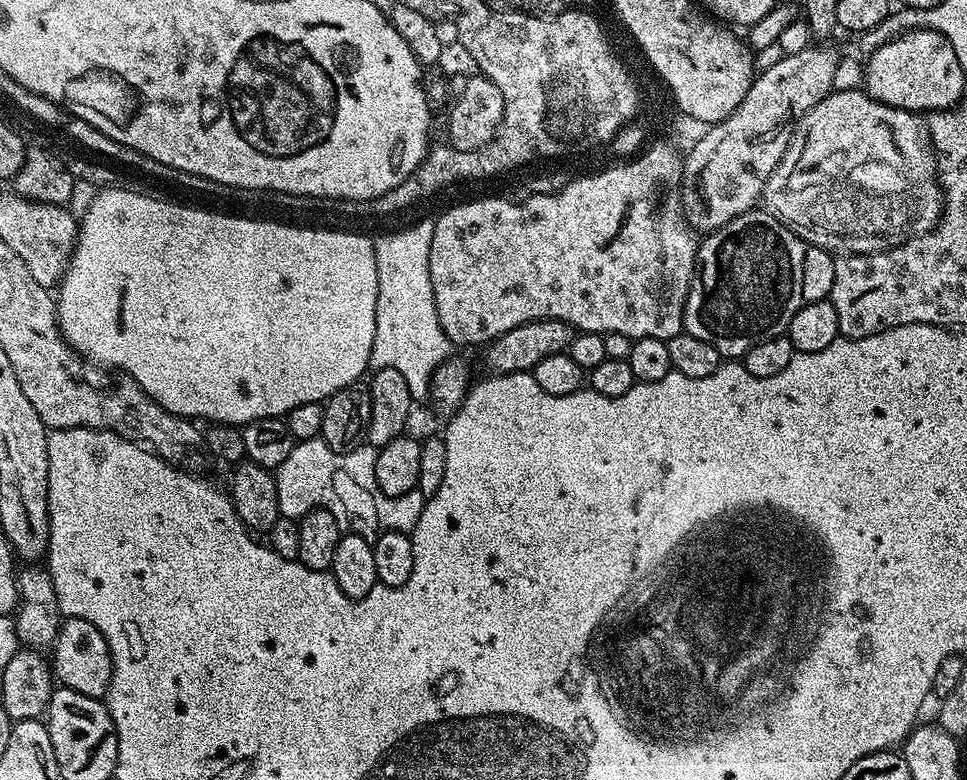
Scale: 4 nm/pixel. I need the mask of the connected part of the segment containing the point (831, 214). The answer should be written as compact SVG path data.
M857 88L829 92L826 98L822 98L802 119L796 121L786 154L764 183L763 207L771 212L774 218L778 218L778 222L782 222L794 234L801 236L807 244L827 248L833 254L867 254L897 248L910 237L921 236L930 231L940 220L940 213L944 211L944 193L940 190L940 179L936 177L936 157L932 155L932 142L928 138L925 121L917 113L878 102L868 95L867 91Z

